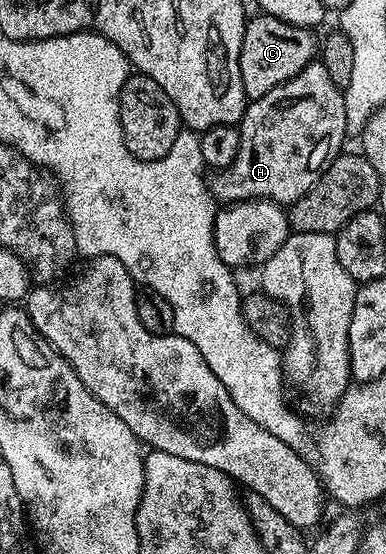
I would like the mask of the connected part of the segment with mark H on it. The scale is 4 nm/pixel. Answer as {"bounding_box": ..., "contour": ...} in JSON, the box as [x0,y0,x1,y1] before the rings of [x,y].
{"bounding_box":[209,60,348,204],"contour":[[[315,60],[295,78],[253,99],[240,123],[242,146],[236,160],[209,175],[210,193],[222,204],[251,200],[289,204],[300,200],[343,153],[342,141],[347,141],[348,135],[342,91],[343,87],[328,76],[328,68]]]}

